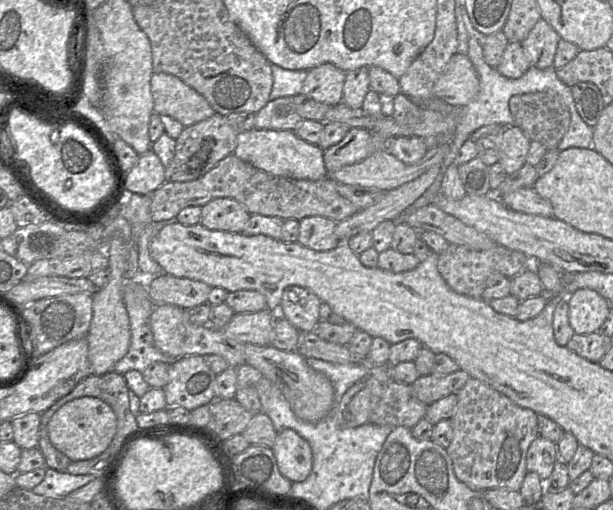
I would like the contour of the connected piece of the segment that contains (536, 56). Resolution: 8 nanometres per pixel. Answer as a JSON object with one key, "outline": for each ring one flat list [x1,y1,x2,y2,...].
{"outline":[[542,18,538,20,521,46,529,58,531,66,545,69,553,66,553,60,560,36]]}

